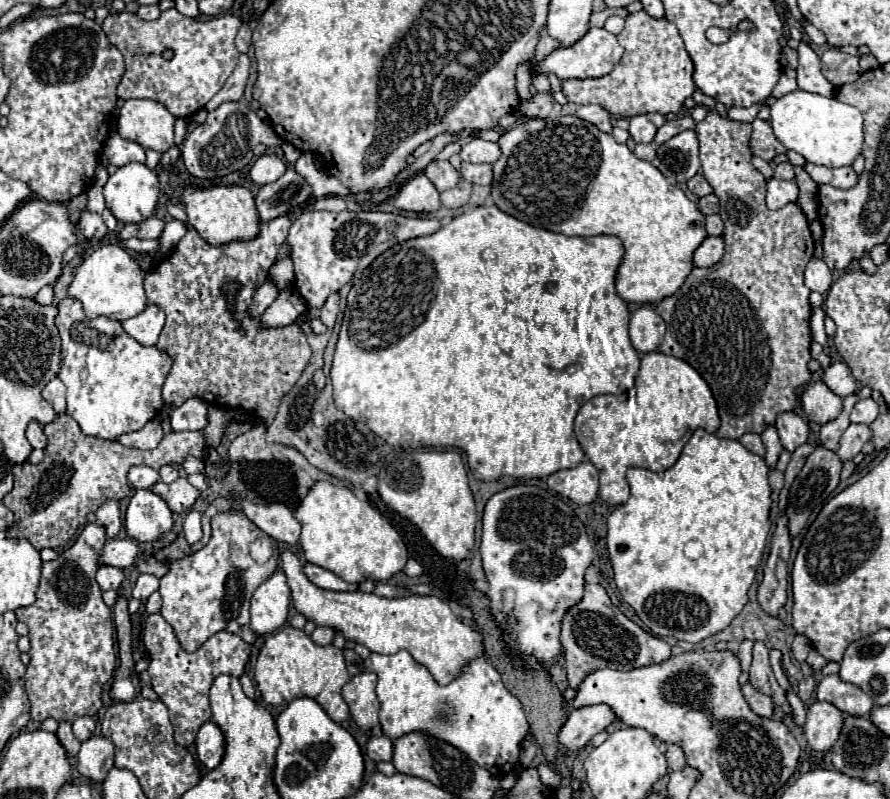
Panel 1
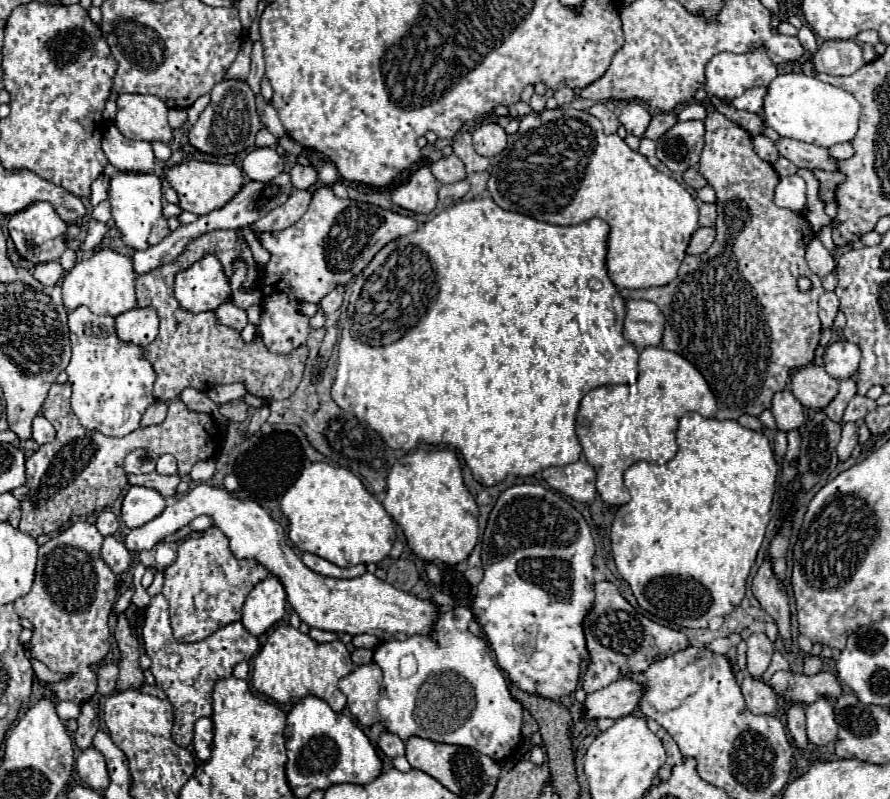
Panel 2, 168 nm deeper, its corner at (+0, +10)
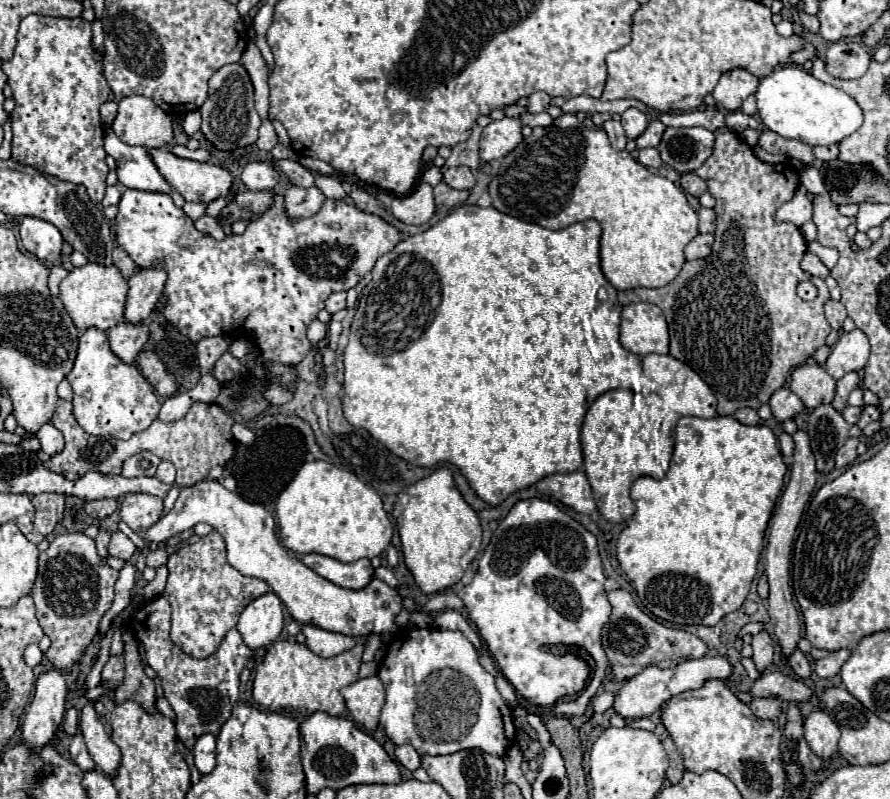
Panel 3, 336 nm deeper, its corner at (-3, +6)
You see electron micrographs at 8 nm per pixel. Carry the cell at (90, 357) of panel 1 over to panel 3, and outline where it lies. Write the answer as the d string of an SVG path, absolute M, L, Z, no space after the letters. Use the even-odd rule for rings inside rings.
M88 327L82 333L74 369L66 379L74 391L74 417L78 425L90 435L130 439L134 433L148 429L150 423L158 417L160 401L152 385L134 365L120 361L120 357L112 353L108 335L102 329Z

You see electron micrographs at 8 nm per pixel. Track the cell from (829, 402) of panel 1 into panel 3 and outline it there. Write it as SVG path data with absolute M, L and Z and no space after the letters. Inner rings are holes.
M804 363L792 371L790 389L802 399L806 409L828 405L836 393L836 381L818 363Z

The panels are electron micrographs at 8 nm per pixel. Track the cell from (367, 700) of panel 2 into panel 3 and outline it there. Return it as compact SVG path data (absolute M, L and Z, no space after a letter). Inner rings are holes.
M378 675L358 679L356 683L342 689L346 707L354 721L368 731L378 727L378 717L384 705L384 685Z

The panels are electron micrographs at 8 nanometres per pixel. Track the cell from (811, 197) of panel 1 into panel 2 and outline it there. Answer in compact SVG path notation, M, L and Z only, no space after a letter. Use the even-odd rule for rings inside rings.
M815 169L813 173L821 181L821 199L825 203L835 201L835 189L845 181L845 175L841 171L823 171L823 169Z

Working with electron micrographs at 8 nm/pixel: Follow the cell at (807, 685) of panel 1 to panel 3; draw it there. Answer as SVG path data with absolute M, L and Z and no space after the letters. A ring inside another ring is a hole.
M846 649L832 651L828 657L814 663L814 673L818 677L834 677L836 673L840 673L840 667L848 657L850 657L850 651L846 651Z

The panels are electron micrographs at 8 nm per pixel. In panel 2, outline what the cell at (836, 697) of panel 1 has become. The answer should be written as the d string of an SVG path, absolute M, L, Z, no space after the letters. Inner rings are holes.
M777 671L771 677L771 689L787 699L789 703L815 703L817 699L837 699L843 693L843 687L839 683L839 679L829 673L829 671L821 671L813 677L801 675L801 673L793 673L793 671Z

